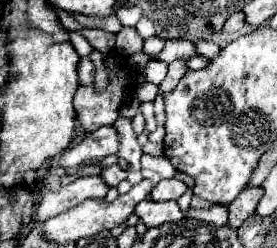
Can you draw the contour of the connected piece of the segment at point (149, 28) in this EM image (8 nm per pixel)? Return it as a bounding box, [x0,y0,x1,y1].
[135,16,156,40]

